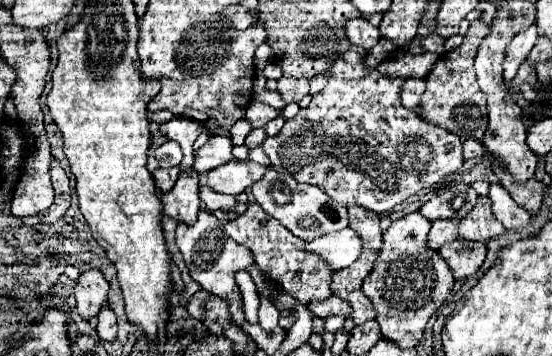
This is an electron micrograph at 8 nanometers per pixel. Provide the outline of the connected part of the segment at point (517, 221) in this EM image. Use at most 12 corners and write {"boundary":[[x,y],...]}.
{"boundary":[[490,184],[494,216],[506,230],[524,228],[530,214],[508,190]]}

